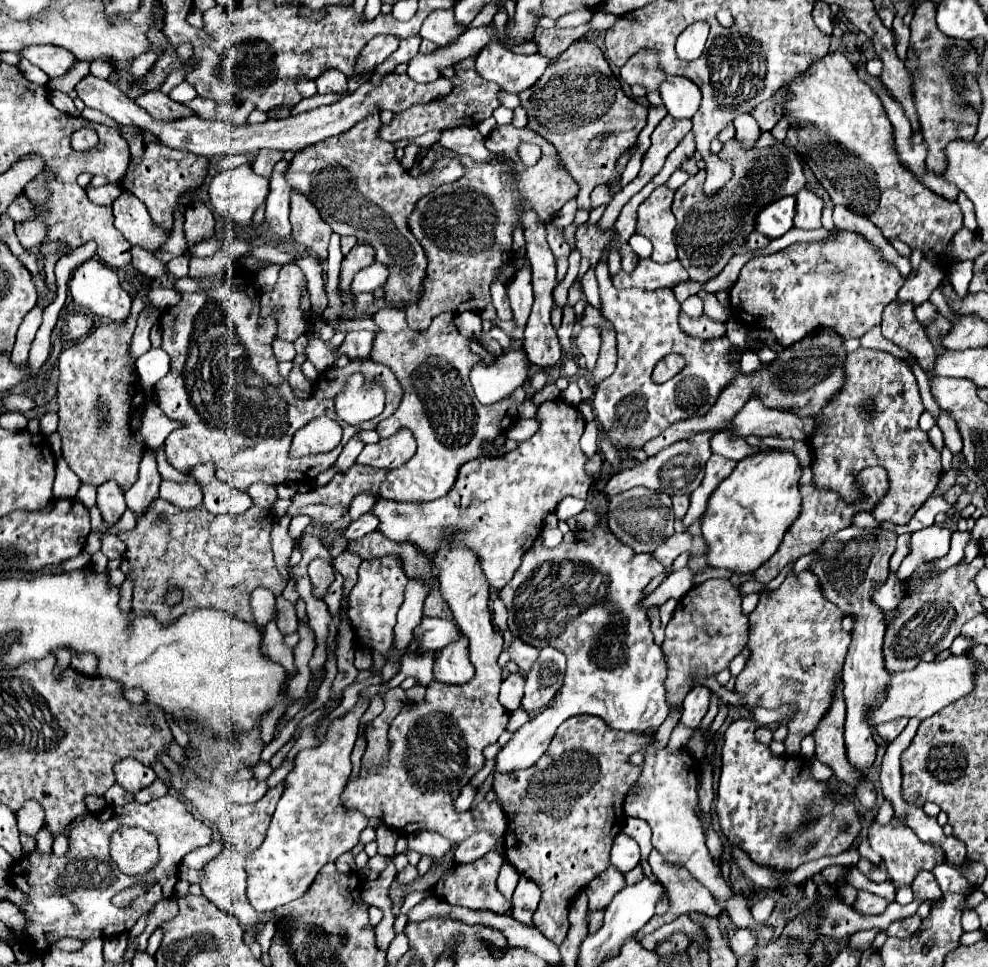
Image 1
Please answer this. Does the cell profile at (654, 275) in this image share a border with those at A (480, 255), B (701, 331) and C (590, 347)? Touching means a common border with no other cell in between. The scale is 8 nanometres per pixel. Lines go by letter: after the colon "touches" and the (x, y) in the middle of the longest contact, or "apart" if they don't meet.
A: apart
B: apart
C: apart

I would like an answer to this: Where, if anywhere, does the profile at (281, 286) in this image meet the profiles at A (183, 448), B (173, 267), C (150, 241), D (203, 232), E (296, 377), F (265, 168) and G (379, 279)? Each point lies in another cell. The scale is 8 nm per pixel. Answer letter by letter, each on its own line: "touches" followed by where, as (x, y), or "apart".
A: touches (260, 307)
B: apart
C: apart
D: apart
E: apart
F: apart
G: apart

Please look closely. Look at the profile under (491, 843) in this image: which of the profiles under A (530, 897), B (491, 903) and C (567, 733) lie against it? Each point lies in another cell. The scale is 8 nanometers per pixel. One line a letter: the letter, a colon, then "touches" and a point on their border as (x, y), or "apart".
A: apart
B: touches (481, 857)
C: touches (504, 846)

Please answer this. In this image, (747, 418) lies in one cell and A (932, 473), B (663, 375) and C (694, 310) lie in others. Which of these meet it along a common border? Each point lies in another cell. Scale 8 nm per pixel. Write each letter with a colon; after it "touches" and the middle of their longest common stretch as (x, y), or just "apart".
A: touches (812, 434)
B: apart
C: apart

